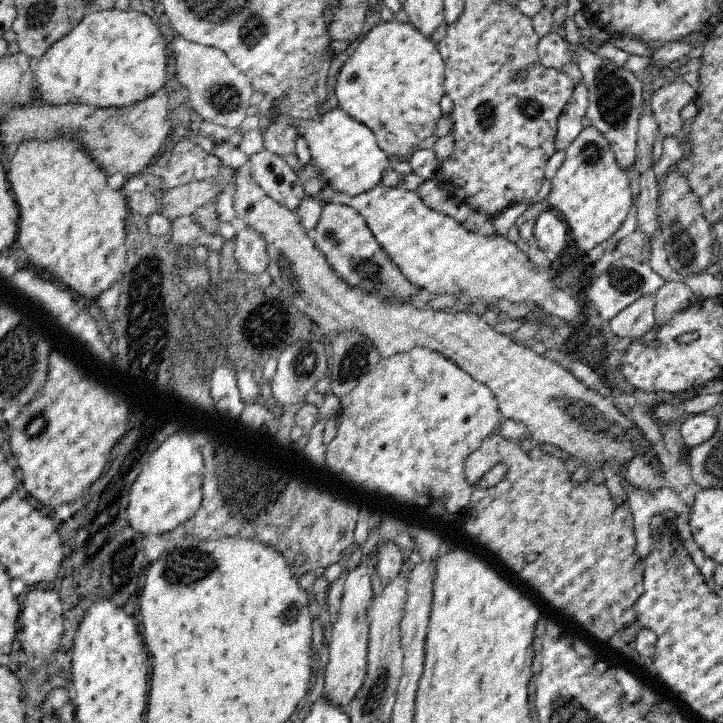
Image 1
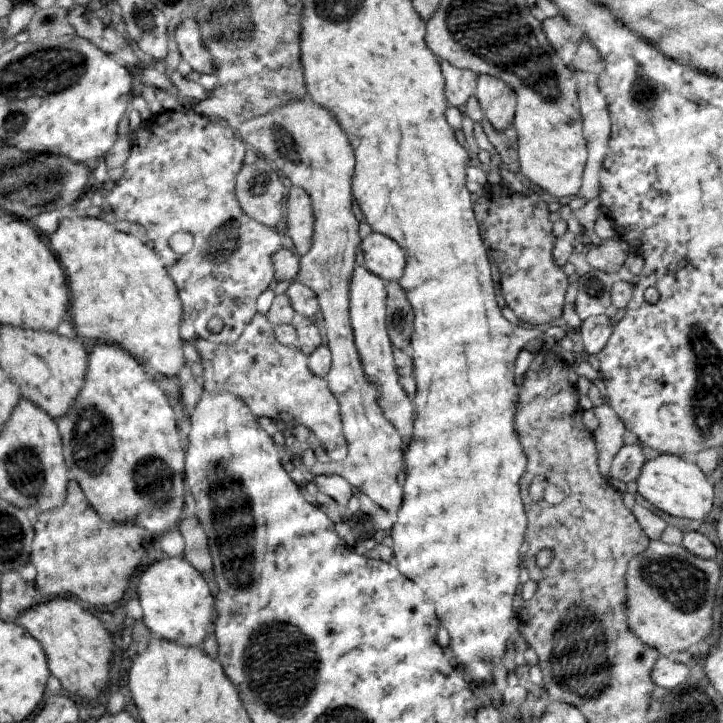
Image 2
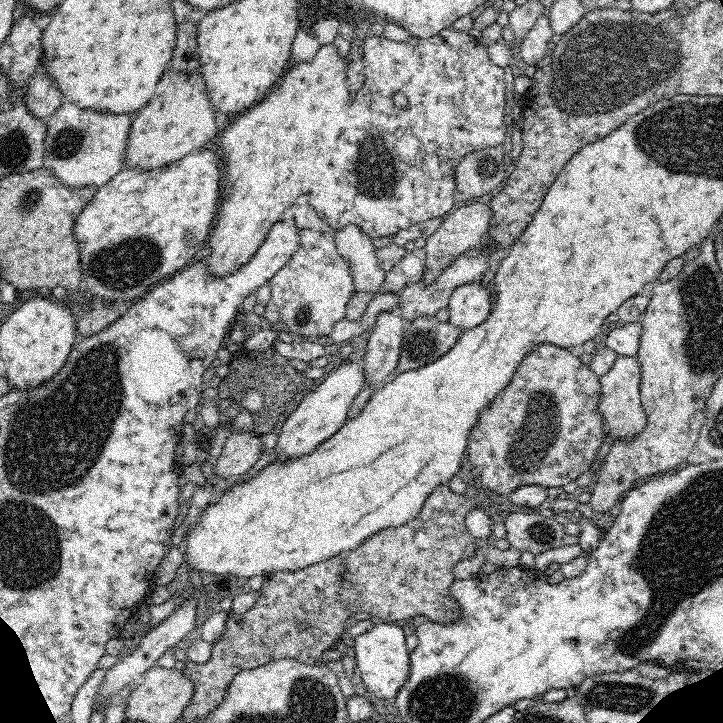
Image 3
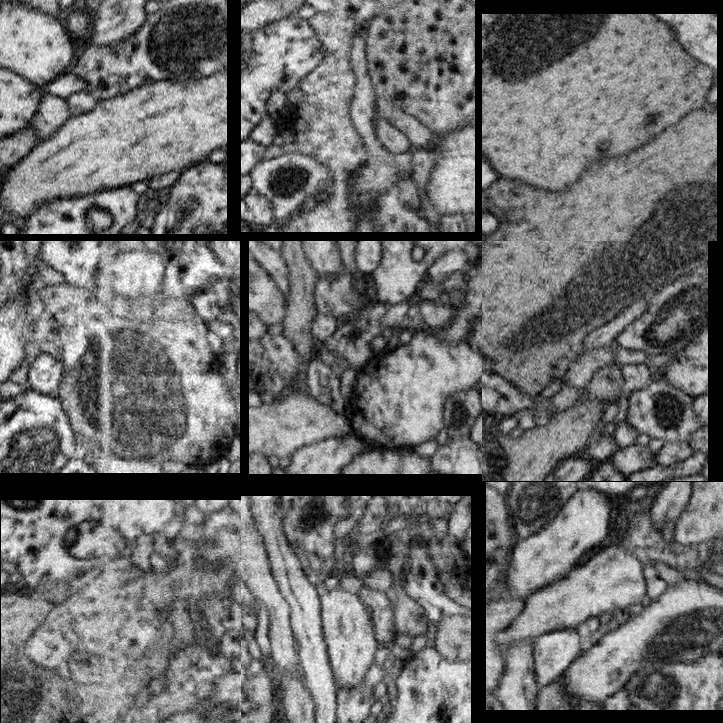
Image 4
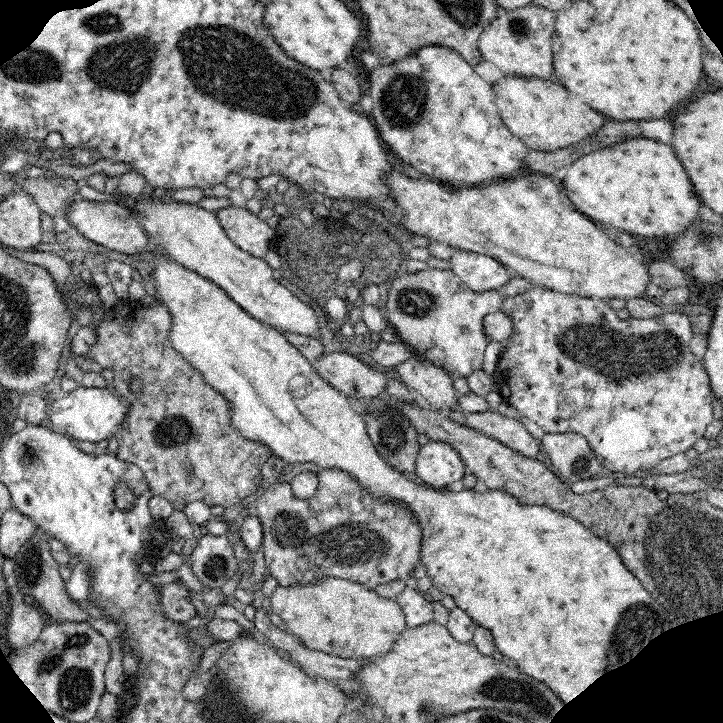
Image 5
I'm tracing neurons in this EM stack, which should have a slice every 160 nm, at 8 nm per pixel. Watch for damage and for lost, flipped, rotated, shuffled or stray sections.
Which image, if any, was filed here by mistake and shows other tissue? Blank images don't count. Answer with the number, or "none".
4

